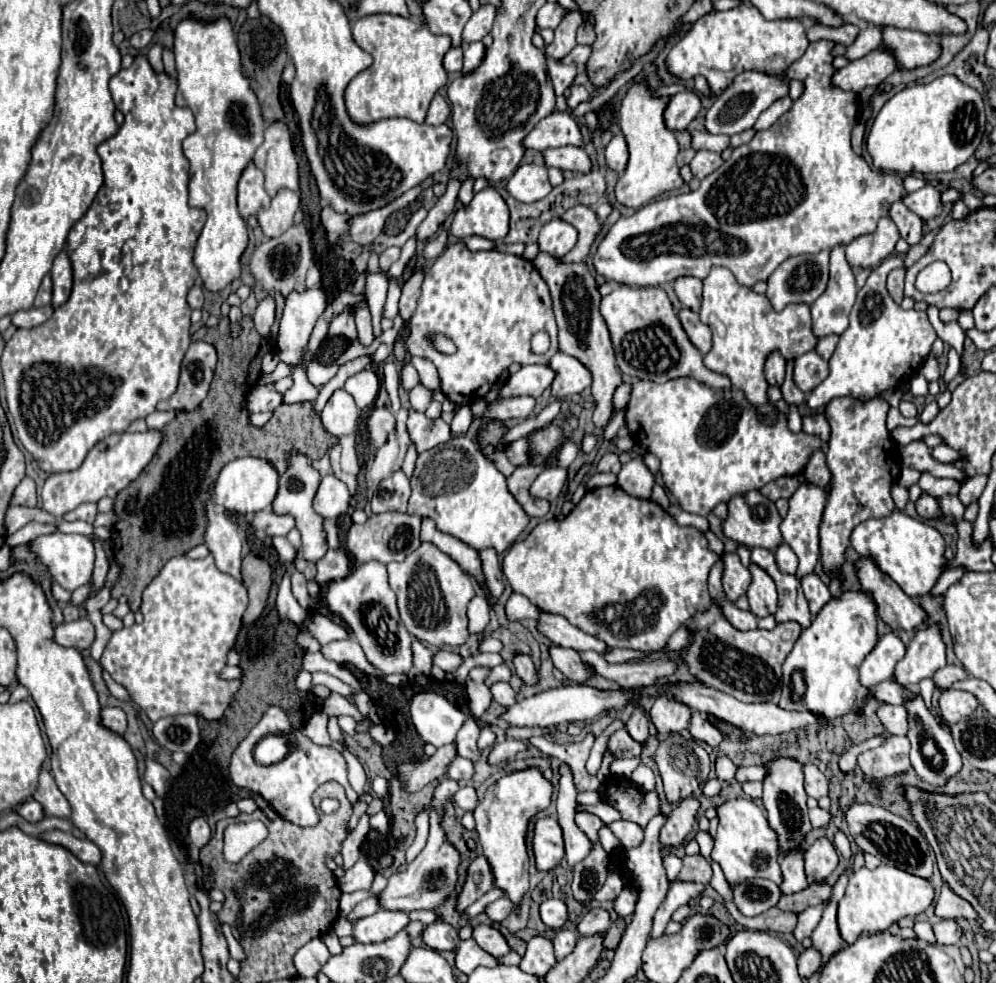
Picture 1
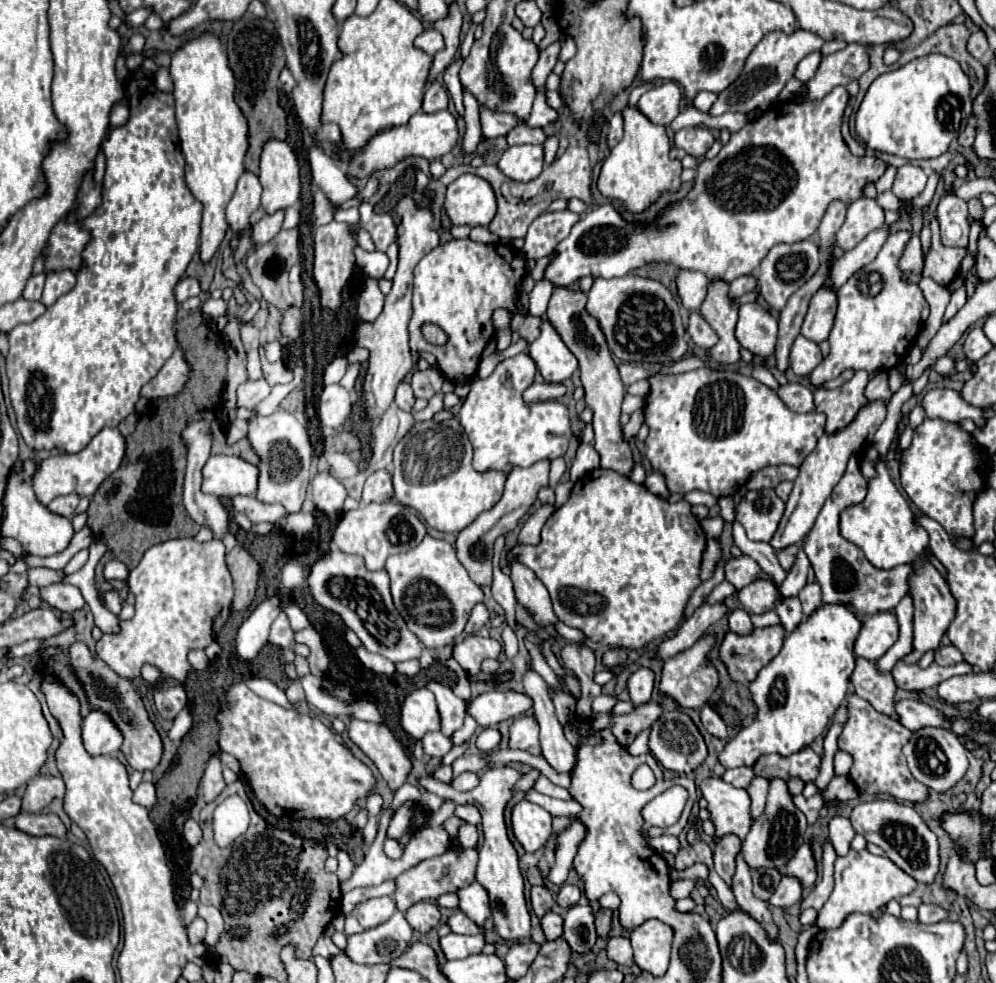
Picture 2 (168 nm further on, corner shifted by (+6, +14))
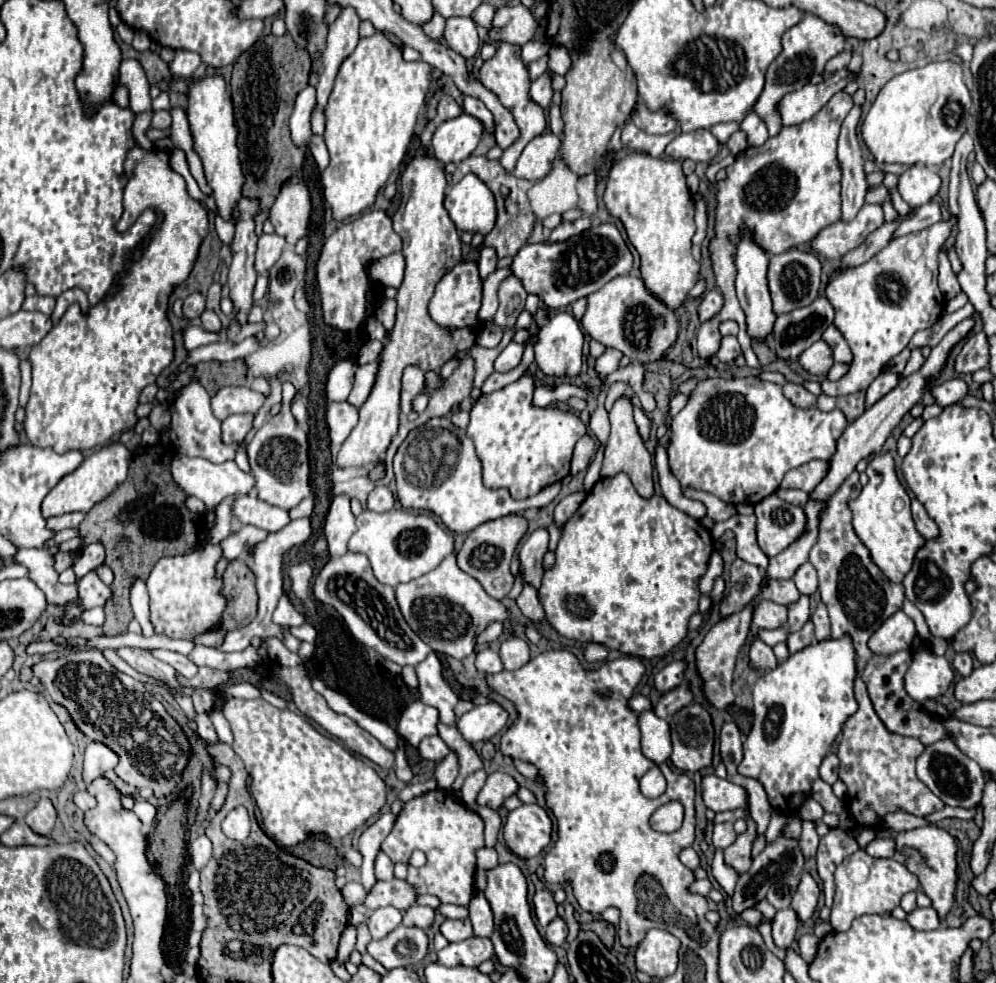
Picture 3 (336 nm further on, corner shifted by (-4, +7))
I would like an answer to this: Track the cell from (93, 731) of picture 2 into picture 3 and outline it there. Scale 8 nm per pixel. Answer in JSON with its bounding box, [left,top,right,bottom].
[83,742,119,782]

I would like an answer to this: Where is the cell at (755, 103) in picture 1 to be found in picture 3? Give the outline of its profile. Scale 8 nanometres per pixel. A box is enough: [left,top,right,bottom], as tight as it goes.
[753,14,845,136]

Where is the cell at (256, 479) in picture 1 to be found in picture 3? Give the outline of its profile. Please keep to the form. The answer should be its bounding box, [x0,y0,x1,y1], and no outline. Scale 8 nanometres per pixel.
[171,456,255,510]

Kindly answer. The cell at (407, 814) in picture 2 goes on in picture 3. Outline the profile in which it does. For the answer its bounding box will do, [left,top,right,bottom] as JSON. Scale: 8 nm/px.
[383,790,483,906]

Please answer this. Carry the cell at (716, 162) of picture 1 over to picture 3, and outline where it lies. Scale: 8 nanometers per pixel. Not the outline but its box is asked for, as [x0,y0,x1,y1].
[665,130,719,162]

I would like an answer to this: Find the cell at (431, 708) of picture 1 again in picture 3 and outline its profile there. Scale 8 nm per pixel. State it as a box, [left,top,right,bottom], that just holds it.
[397,700,439,746]

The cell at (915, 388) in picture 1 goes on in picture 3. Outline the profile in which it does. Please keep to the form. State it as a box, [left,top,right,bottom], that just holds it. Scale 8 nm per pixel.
[849,452,925,582]

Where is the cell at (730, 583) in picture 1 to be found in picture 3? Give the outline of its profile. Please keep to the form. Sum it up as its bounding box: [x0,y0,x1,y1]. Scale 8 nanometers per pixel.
[761,578,799,604]

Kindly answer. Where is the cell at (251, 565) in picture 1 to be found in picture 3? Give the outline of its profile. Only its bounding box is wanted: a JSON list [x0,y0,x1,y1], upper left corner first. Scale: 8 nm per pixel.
[223,560,257,630]

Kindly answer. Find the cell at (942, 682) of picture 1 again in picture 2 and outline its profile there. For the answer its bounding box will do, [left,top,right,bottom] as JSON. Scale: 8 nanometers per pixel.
[935,645,963,665]

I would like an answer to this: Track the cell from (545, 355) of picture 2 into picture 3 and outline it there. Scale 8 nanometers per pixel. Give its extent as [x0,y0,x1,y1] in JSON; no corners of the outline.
[535,312,583,378]

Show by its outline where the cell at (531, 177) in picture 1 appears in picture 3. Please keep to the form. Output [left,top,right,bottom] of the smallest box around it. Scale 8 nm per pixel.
[513,132,561,180]

